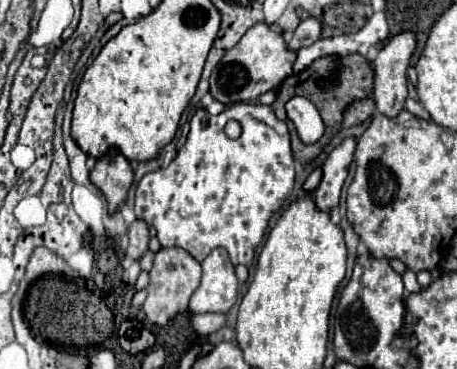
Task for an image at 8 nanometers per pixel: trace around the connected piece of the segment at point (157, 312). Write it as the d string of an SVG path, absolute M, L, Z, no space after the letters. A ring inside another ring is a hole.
M161 248L155 254L155 262L153 262L149 276L151 276L151 280L147 286L147 300L143 304L143 312L151 324L167 326L169 320L173 320L179 312L183 312L187 308L189 298L193 296L193 292L199 286L201 266L195 258L191 258L181 248Z

